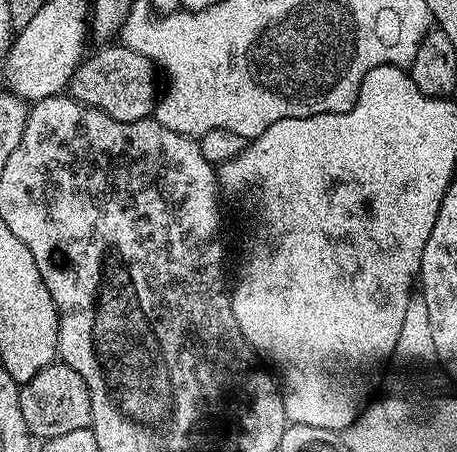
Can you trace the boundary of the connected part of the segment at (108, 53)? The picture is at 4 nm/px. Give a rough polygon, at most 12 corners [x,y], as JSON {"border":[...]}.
{"border":[[128,47],[81,62],[72,98],[114,121],[155,112],[157,68]]}

